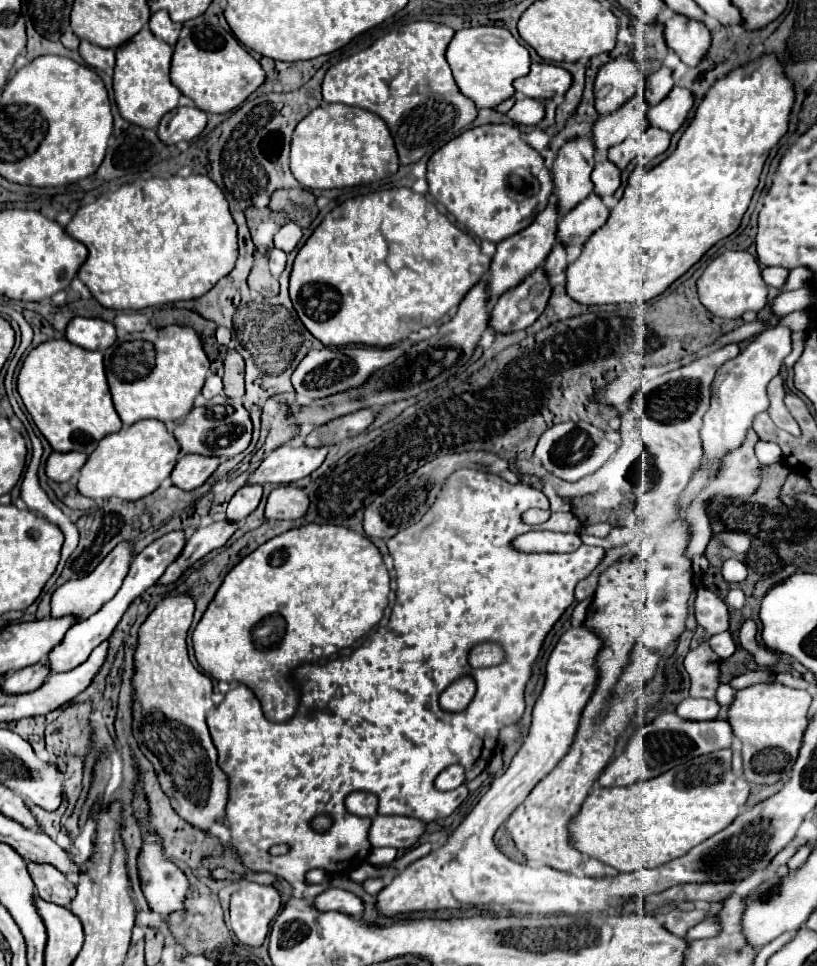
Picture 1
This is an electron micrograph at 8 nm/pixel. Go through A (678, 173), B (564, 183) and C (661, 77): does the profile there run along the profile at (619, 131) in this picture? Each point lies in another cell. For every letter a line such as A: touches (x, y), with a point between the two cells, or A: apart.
A: apart
B: touches (592, 142)
C: touches (645, 100)

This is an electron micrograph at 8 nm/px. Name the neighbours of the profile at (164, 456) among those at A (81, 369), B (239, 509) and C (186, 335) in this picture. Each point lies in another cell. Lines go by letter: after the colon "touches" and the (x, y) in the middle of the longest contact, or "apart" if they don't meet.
A: touches (103, 437)
B: apart
C: touches (144, 419)

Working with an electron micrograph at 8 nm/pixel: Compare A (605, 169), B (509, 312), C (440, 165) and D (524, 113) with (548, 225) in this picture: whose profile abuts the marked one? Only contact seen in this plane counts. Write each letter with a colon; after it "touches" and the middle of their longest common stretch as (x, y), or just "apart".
A: apart
B: touches (517, 285)
C: touches (524, 227)
D: apart

